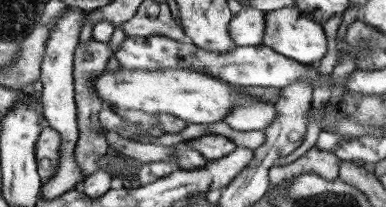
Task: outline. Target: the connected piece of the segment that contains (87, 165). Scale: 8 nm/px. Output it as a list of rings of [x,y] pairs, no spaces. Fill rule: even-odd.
[[[90,38],[88,41],[79,41],[73,51],[73,100],[77,109],[77,142],[74,146],[74,159],[80,166],[83,179],[90,173],[100,170],[98,167],[99,159],[102,155],[108,153],[107,143],[102,132],[100,132],[98,122],[98,111],[103,107],[98,96],[95,94],[93,86],[94,78],[102,73],[110,59],[110,50],[108,47],[99,45],[97,41]]]

